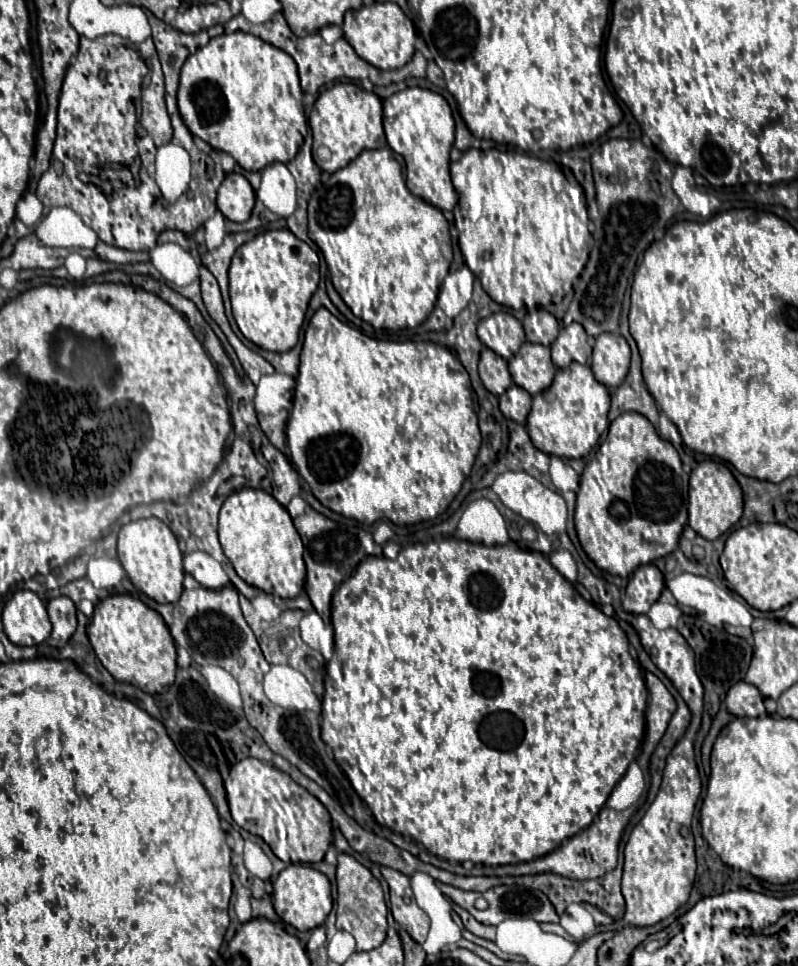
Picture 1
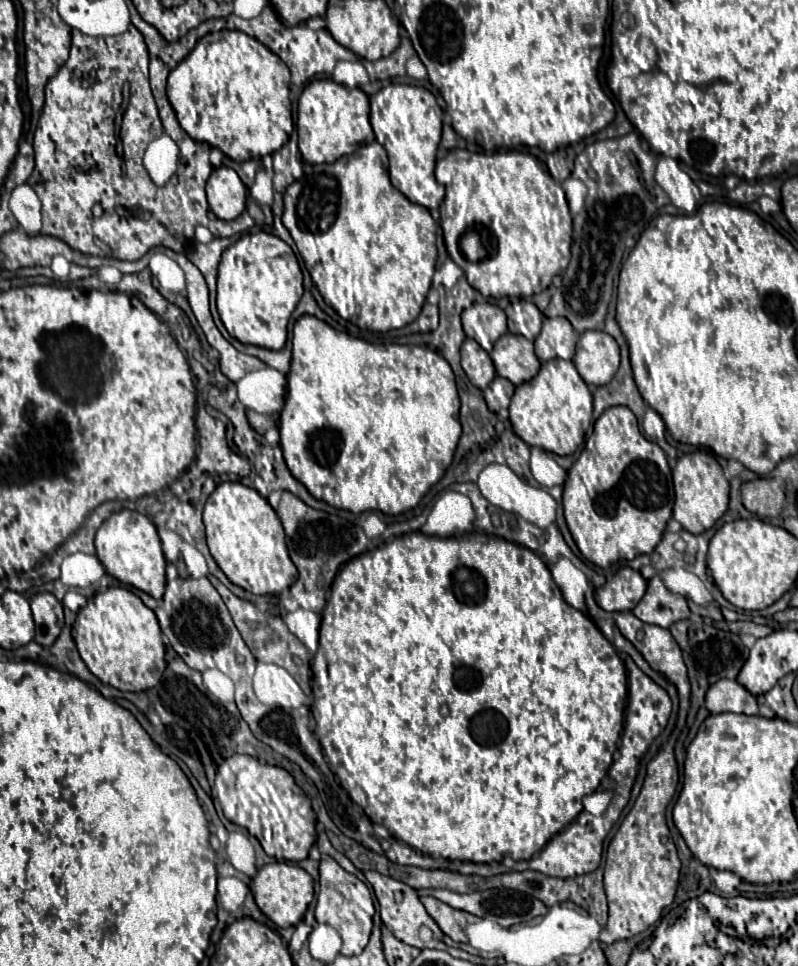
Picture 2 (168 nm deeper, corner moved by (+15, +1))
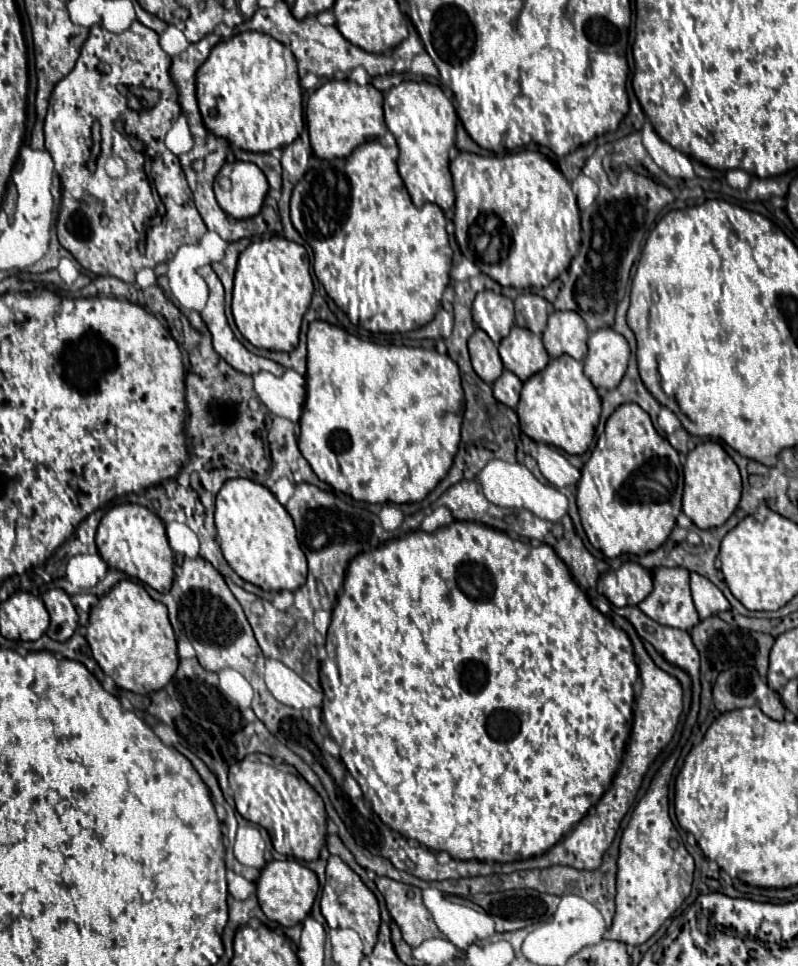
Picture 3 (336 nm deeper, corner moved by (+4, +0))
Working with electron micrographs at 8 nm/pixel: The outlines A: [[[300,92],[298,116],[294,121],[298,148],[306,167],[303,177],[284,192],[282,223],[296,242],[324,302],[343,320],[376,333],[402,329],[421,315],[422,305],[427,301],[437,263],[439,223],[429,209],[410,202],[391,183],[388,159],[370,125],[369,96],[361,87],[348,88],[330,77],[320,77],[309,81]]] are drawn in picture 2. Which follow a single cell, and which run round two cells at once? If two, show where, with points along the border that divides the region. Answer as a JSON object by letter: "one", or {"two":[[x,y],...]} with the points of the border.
{"A":{"two":[[375,140],[365,143],[353,152],[339,157],[332,163],[306,165]]}}

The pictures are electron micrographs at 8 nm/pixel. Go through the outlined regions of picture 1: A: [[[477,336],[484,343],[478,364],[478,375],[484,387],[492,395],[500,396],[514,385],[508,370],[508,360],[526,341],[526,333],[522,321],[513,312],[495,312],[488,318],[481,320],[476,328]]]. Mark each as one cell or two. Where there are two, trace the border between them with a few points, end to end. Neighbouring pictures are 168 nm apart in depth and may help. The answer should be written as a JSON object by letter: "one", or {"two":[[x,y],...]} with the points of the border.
{"A":{"two":[[484,346],[488,346],[507,360]]}}

